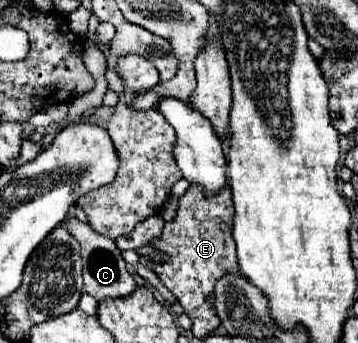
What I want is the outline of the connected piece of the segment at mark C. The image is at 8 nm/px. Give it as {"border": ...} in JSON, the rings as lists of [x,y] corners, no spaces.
{"border":[[[66,218],[62,224],[80,242],[80,252],[82,252],[82,262],[84,262],[84,270],[82,270],[82,274],[84,274],[84,292],[94,296],[98,302],[104,300],[104,298],[126,296],[128,292],[134,292],[136,280],[128,272],[126,262],[122,258],[122,252],[118,250],[114,240],[110,240],[108,236],[100,236],[96,230],[92,230],[88,224],[80,222],[78,218]]]}

